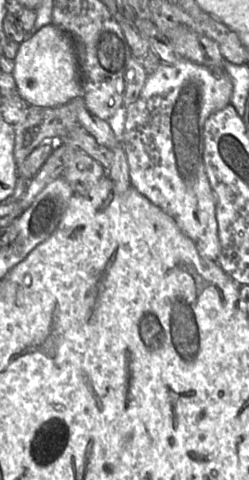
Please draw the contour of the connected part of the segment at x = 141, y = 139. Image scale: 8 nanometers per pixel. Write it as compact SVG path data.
M179 58L174 64L161 63L153 73L147 75L146 82L140 93L140 97L136 102L129 105L126 109L122 108L120 116L120 139L128 159L132 186L135 187L138 192L145 196L154 205L158 206L164 212L169 214L175 220L180 230L194 242L199 254L203 258L211 261L218 260L221 252L221 244L218 233L218 222L216 218L217 198L211 188L204 164L204 126L207 119L212 114L222 110L230 104L232 92L233 84L231 78L224 70L213 70L211 68L193 63L189 60Z

